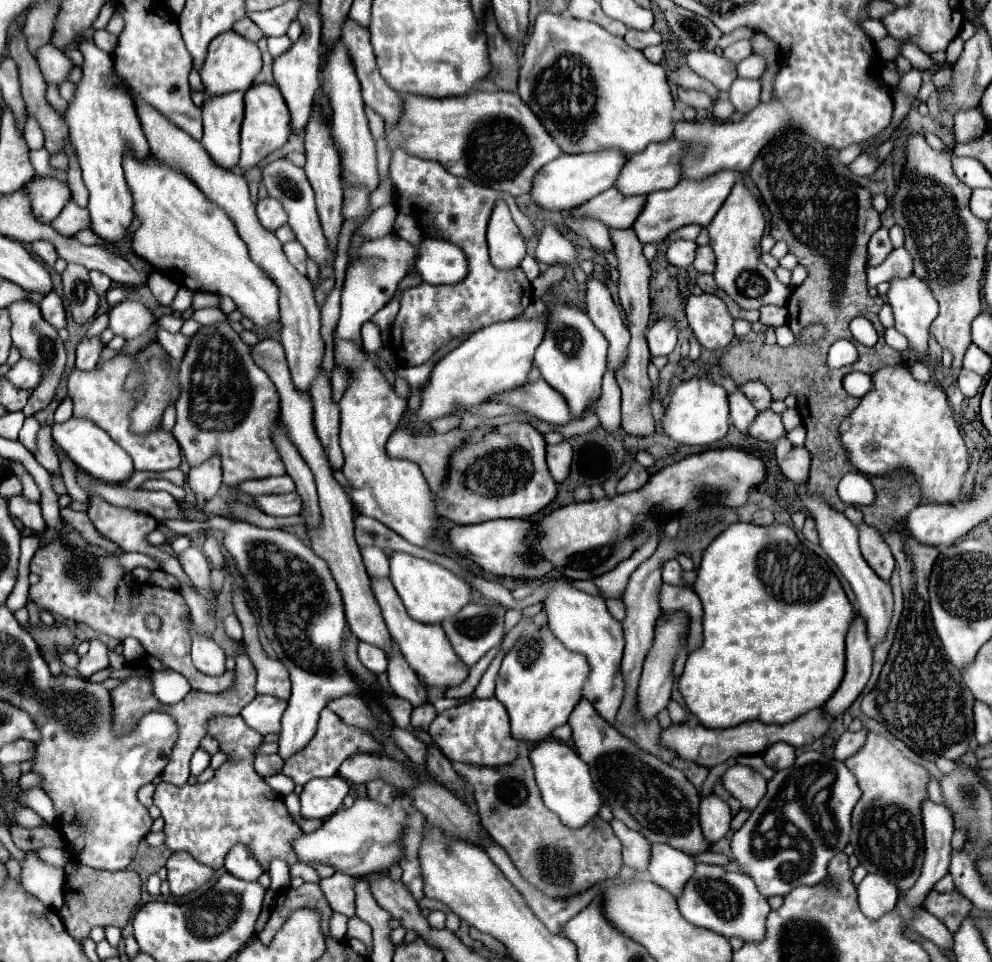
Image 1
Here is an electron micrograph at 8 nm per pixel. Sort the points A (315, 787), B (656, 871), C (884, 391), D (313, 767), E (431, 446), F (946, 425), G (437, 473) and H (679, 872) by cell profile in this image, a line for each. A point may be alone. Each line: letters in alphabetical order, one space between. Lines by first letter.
A
B H
C F
D
E G

